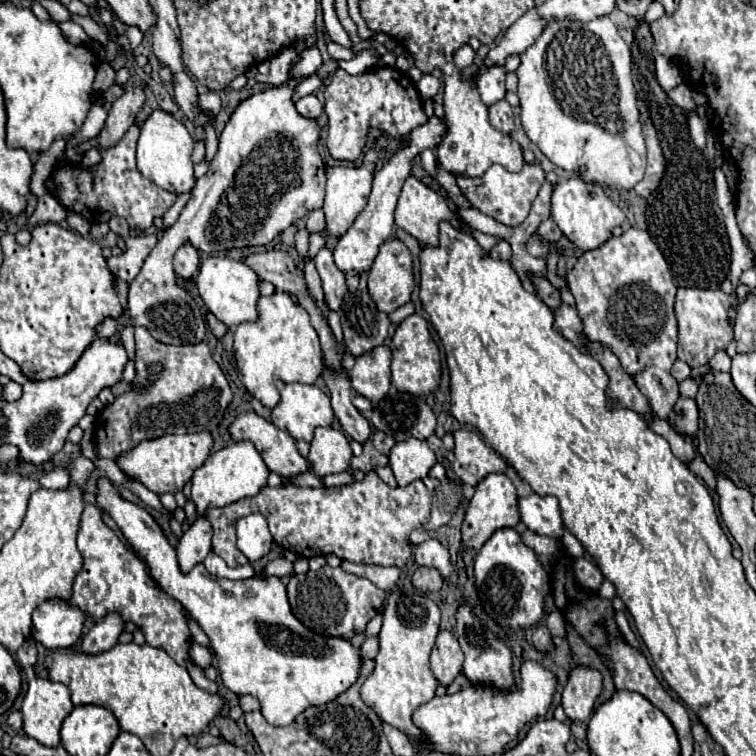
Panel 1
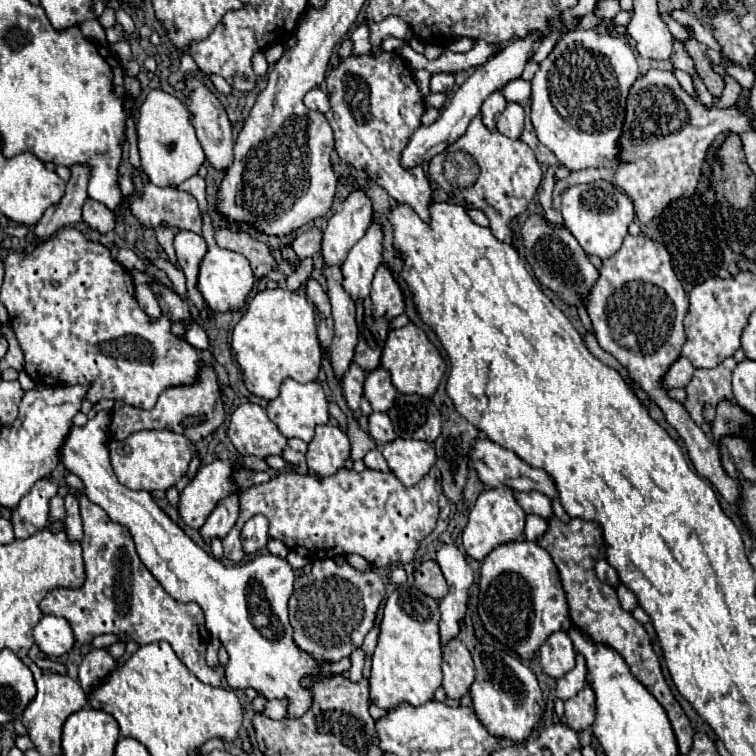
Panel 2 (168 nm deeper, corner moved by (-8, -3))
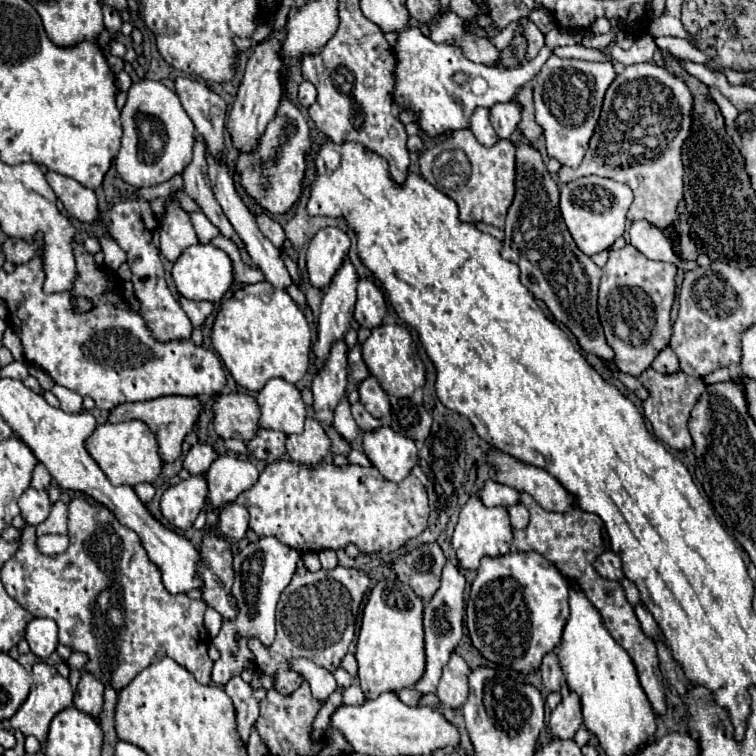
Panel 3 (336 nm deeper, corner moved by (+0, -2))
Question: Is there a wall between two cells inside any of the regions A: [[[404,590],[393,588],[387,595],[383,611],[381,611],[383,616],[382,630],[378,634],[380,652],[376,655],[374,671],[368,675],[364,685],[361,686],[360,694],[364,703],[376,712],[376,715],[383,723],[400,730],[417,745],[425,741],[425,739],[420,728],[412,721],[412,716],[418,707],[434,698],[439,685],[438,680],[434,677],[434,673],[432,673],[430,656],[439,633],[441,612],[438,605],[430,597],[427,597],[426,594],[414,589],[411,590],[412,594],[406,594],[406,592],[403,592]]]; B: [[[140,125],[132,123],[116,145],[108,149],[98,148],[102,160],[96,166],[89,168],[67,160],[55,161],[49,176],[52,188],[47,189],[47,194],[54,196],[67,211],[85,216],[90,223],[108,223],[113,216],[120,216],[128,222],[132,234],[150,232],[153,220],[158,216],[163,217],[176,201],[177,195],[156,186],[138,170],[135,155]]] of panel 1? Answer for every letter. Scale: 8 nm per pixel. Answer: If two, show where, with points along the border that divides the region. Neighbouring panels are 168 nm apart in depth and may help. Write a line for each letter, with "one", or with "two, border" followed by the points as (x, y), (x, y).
A: one
B: one

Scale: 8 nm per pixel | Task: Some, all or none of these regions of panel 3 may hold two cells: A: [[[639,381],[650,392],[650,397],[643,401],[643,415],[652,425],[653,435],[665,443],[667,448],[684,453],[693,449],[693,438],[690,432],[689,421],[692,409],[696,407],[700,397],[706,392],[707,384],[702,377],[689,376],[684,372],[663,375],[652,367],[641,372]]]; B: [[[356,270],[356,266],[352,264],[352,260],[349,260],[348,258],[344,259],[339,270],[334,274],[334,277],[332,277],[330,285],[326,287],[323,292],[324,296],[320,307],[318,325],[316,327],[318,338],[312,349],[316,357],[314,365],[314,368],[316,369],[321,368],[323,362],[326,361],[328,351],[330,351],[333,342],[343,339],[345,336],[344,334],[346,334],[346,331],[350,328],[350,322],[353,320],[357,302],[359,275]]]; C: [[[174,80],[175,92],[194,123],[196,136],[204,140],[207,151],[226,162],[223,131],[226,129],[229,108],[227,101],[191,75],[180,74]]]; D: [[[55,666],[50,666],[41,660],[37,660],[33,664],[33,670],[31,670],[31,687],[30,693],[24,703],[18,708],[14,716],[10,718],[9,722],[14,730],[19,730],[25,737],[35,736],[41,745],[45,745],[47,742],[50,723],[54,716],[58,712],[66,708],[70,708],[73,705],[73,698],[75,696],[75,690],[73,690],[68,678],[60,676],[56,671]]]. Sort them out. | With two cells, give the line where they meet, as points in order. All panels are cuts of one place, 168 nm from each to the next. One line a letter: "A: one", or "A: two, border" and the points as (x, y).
A: one
B: one
C: one
D: one

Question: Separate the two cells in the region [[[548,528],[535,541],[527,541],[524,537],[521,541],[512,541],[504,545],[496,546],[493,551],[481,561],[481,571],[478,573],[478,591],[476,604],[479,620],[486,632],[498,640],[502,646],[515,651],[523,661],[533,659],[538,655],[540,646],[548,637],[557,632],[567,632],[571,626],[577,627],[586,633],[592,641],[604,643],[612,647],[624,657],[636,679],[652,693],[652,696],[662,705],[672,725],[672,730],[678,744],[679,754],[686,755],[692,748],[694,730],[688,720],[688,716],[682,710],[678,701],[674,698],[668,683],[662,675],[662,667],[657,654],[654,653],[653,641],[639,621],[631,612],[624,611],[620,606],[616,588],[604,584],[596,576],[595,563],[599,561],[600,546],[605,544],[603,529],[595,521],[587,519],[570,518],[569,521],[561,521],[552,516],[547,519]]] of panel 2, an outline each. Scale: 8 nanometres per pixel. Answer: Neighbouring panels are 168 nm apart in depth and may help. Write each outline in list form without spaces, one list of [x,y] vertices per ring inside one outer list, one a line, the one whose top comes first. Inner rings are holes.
[[[555,516],[547,519],[547,523],[548,528],[536,539],[535,543],[548,551],[560,572],[560,580],[567,595],[573,626],[586,633],[592,641],[604,643],[616,649],[624,657],[636,679],[652,693],[652,696],[666,711],[676,737],[679,754],[686,755],[692,748],[695,731],[691,727],[688,716],[670,691],[668,683],[664,680],[659,658],[654,653],[653,641],[648,637],[643,624],[637,621],[631,612],[622,609],[616,588],[604,584],[596,576],[595,563],[599,561],[600,546],[605,544],[602,526],[595,521],[579,518],[570,518],[565,522]]]
[[[512,541],[496,546],[481,561],[478,573],[476,604],[479,620],[486,632],[502,646],[515,651],[523,661],[538,655],[540,646],[557,632],[567,632],[573,626],[567,595],[560,572],[550,557],[535,541]]]

